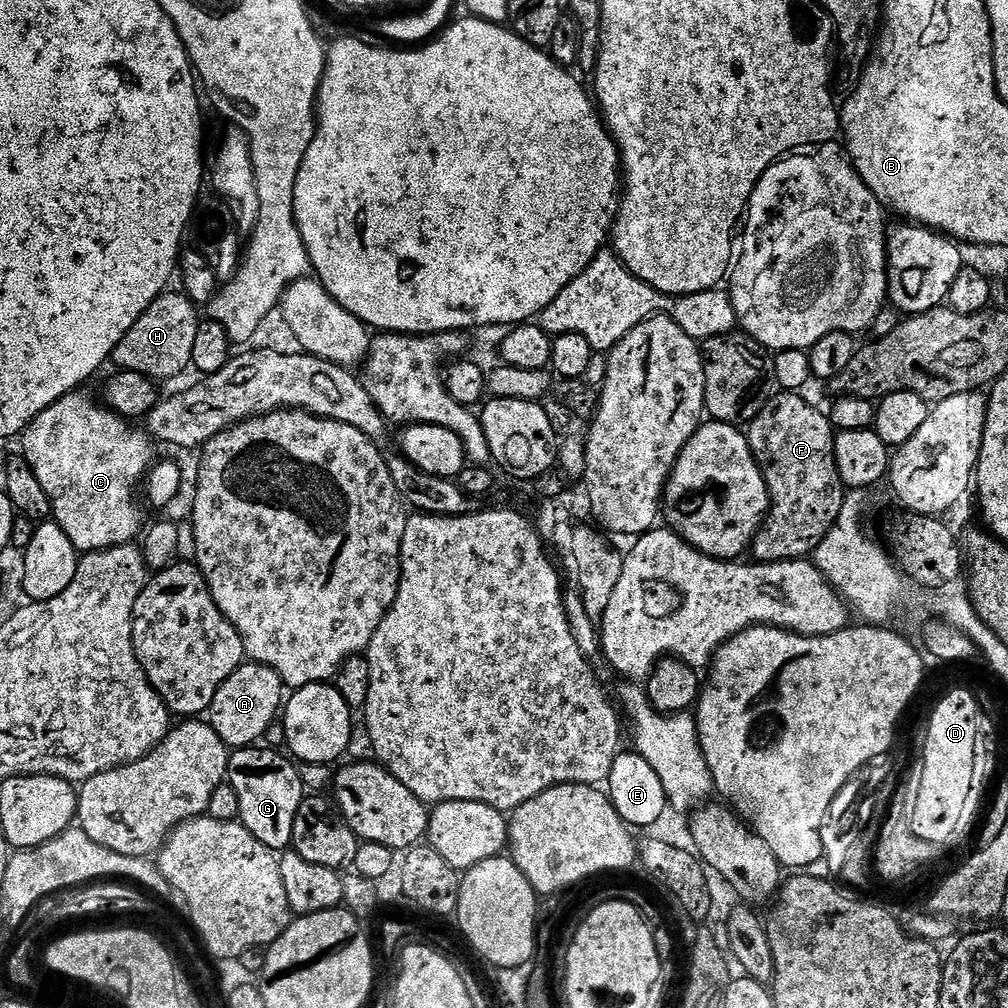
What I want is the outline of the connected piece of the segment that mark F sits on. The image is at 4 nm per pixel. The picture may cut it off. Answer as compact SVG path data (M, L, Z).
M792 390L777 391L746 428L748 445L764 475L770 501L768 515L750 549L761 564L811 557L835 526L844 505L846 489L834 458L834 425L825 413L823 416L800 396Z

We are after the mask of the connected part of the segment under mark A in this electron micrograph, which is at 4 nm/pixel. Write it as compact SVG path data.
M245 662L226 678L226 682L222 682L218 694L214 694L214 702L210 702L206 720L229 749L247 748L263 741L260 739L267 734L268 727L275 720L277 723L285 696L284 683L275 670L265 664Z

